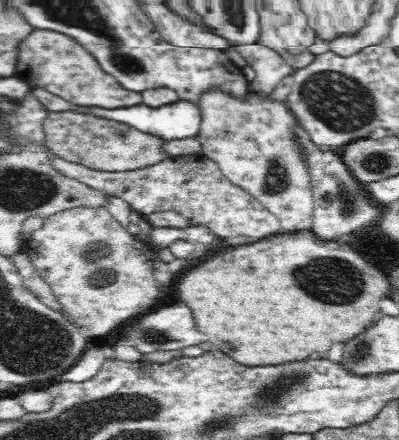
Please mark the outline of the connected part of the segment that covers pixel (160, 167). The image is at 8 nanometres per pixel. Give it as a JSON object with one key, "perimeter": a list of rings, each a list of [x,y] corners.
{"perimeter":[[[50,150],[49,155],[51,155],[52,167],[63,176],[125,200],[131,210],[135,210],[142,216],[173,210],[187,218],[190,225],[205,226],[220,238],[234,236],[265,238],[269,234],[280,232],[282,228],[279,220],[268,212],[261,202],[256,201],[247,191],[234,186],[215,161],[200,153],[169,158],[158,162],[157,165],[123,173],[91,170],[86,166],[53,155]]]}

